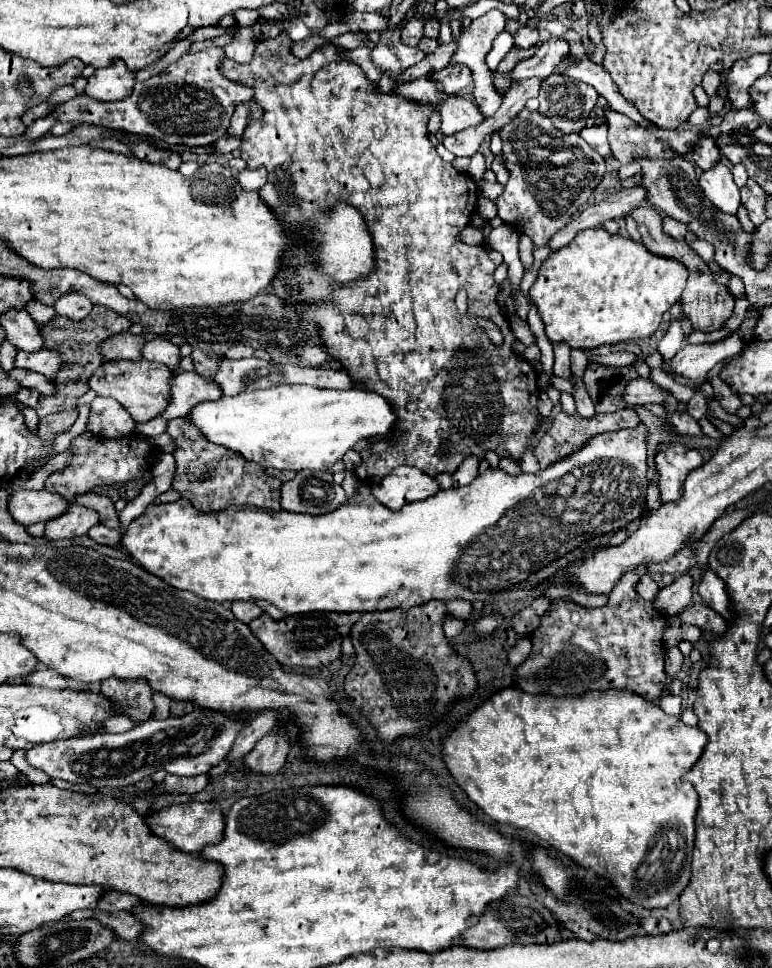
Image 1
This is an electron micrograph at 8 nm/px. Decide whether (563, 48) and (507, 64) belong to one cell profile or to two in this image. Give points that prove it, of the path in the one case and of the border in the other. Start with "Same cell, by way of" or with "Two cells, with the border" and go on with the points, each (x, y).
Two cells, with the border (510, 76), (515, 65), (532, 57), (537, 52), (538, 47)

